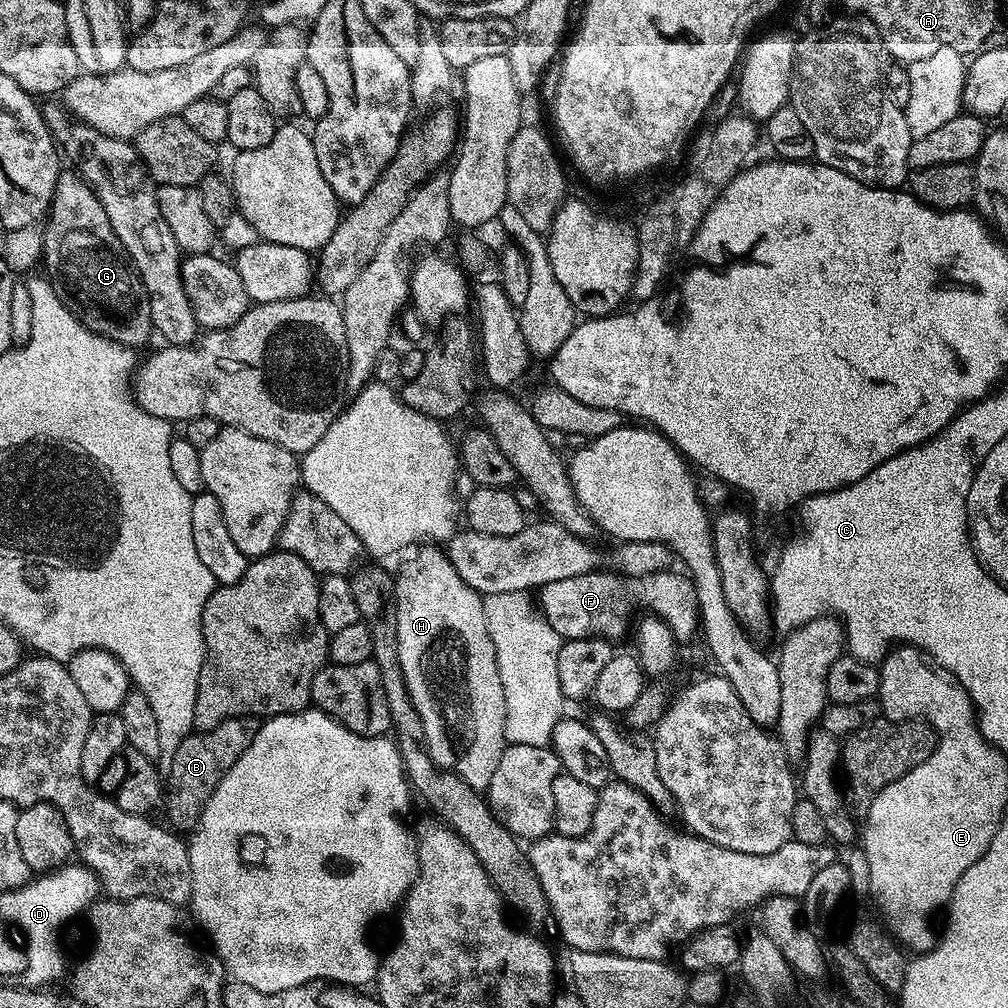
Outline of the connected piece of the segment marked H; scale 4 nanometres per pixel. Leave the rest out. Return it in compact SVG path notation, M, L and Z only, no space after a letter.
M424 546L417 552L420 553L400 573L397 571L394 576L396 617L398 618L398 658L402 662L402 674L404 675L410 698L422 718L423 741L430 758L439 768L445 768L448 772L454 773L458 778L462 778L462 782L466 782L472 788L484 790L487 789L490 778L494 778L494 770L498 770L498 762L502 758L506 747L504 739L504 731L506 730L506 694L502 690L502 678L498 674L494 642L490 638L490 630L486 626L484 597L470 586L466 586L466 582L462 582L462 578L454 570L448 553L443 547Z

